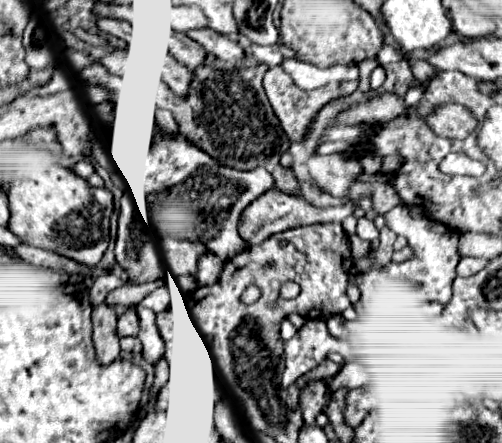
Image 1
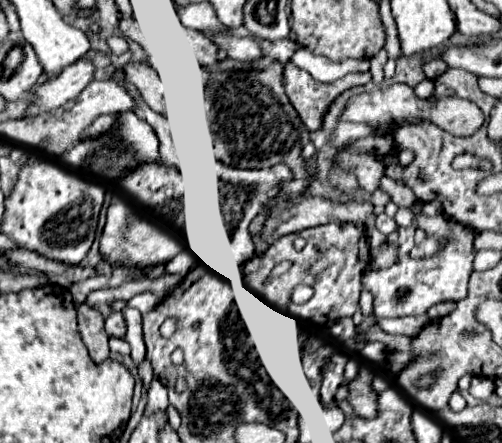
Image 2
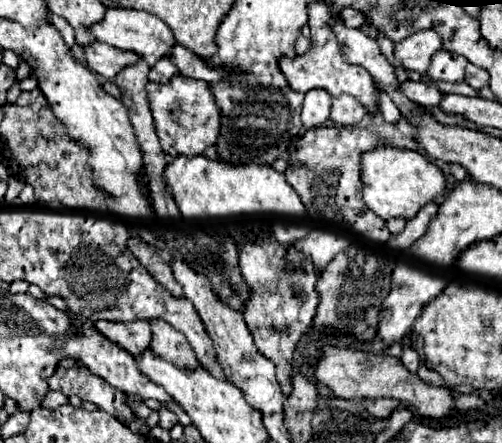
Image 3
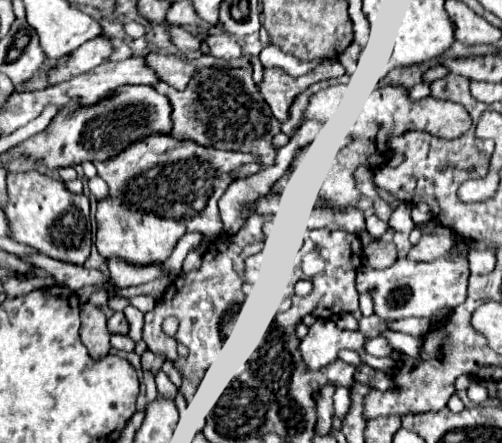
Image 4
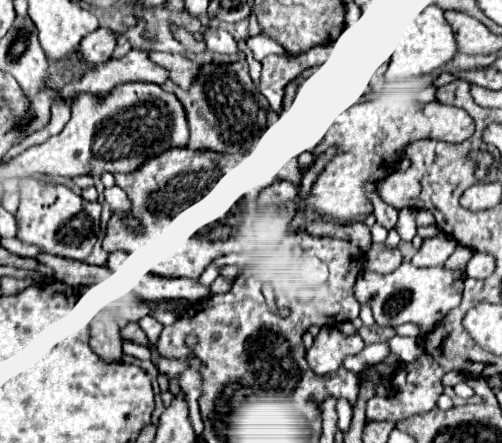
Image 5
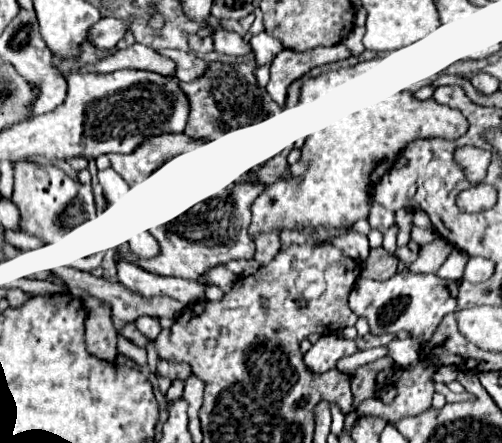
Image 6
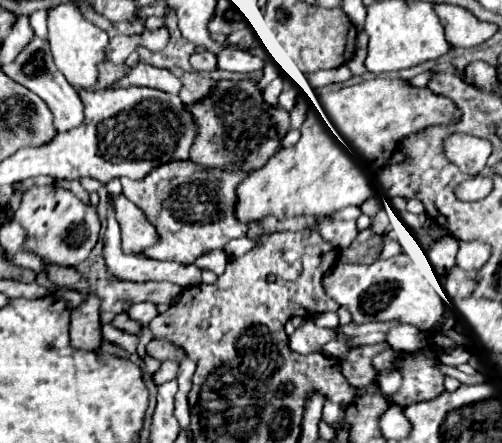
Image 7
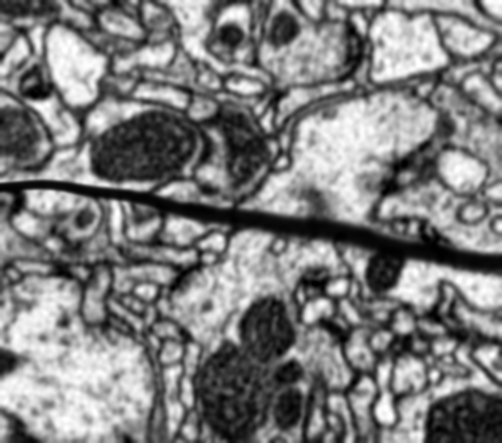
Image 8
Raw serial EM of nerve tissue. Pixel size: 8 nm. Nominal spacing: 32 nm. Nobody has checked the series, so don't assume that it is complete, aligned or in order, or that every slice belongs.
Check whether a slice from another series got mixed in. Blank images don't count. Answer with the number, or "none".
3

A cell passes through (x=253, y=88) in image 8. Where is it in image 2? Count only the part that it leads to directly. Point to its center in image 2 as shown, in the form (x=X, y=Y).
(x=244, y=49)

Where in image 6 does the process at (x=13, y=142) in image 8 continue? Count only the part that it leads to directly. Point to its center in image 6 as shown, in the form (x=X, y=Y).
(x=0, y=97)

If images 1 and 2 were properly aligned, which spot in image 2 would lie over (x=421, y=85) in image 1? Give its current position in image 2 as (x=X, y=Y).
(x=427, y=81)

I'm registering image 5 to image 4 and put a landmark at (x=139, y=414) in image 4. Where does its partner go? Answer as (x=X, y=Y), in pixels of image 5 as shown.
(x=153, y=424)

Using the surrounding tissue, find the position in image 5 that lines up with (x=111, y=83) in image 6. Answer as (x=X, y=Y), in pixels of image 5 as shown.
(x=114, y=97)

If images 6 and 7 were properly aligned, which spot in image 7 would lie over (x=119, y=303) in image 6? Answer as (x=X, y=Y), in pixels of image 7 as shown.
(x=109, y=298)

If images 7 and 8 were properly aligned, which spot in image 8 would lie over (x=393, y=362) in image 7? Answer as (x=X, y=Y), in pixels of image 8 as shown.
(x=389, y=346)

